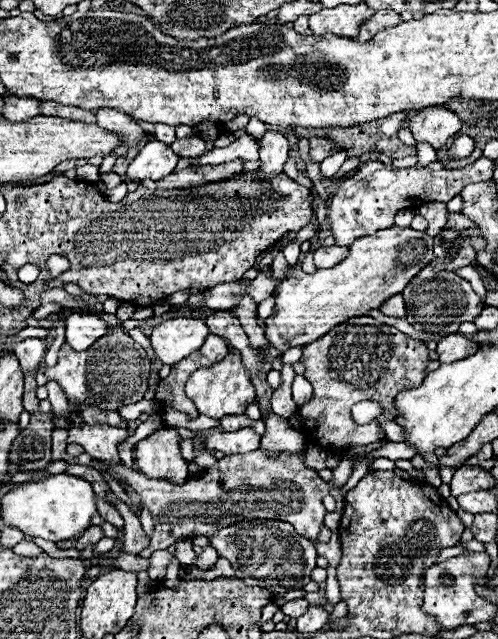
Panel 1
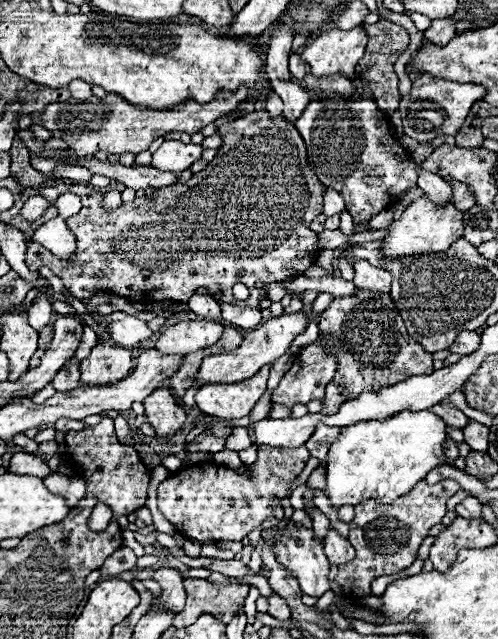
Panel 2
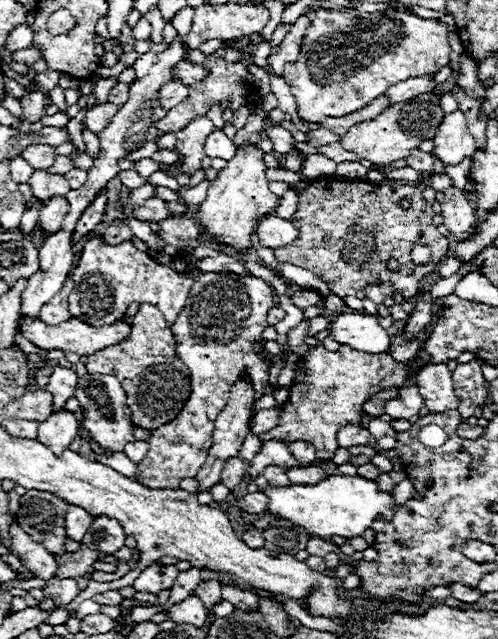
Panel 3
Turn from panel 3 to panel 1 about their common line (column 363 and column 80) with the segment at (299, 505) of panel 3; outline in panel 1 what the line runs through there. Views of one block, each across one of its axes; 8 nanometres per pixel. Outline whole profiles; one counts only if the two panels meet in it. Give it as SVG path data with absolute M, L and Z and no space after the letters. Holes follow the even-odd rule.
M70 474L48 476L34 484L24 484L10 490L2 498L2 518L6 524L16 526L28 536L44 538L48 542L72 540L92 526L92 516L96 512L96 500L92 484Z

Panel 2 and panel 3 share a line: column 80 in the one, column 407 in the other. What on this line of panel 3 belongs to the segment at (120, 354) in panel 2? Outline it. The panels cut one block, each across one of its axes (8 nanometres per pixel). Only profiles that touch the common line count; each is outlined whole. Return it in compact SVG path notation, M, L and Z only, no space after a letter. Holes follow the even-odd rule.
M318 344L300 358L288 402L280 408L280 422L272 430L260 436L262 442L282 440L292 444L304 440L316 446L318 452L324 452L324 460L330 460L338 448L336 432L346 424L360 424L360 408L364 400L370 400L382 388L400 388L408 382L410 364L396 362L390 352L370 354L342 344L336 352L330 352L326 346Z

